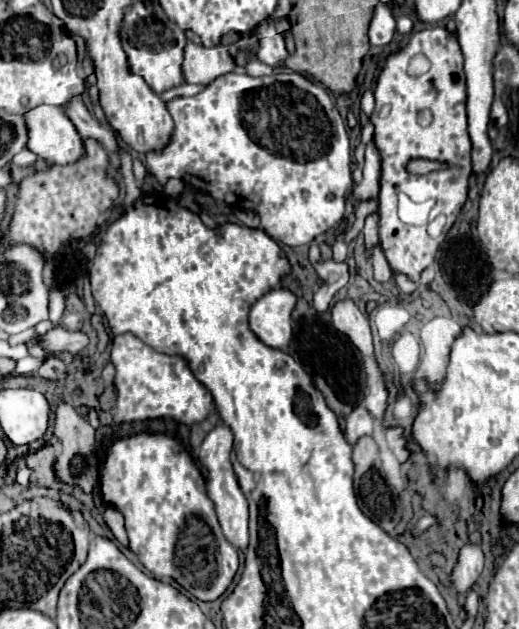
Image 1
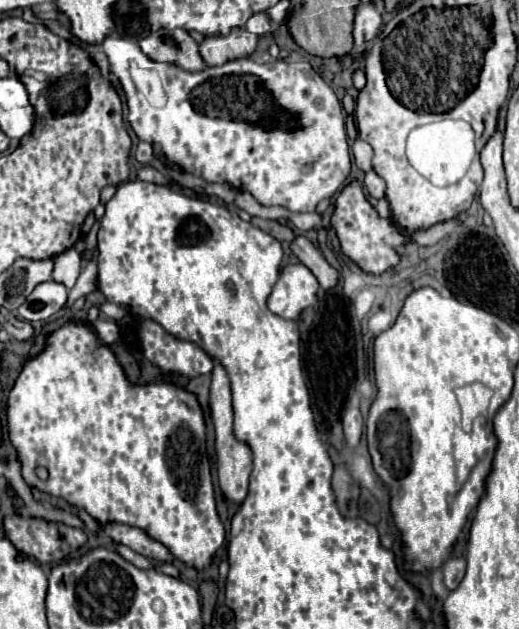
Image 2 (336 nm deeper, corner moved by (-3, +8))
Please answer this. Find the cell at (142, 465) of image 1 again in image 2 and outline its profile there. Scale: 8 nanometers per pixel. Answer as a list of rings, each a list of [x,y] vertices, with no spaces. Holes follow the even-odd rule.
[[[69,321],[45,337],[43,351],[25,363],[23,371],[19,373],[19,377],[15,379],[15,383],[9,391],[7,427],[9,427],[9,441],[17,449],[17,455],[19,455],[21,475],[29,487],[35,487],[53,497],[61,497],[77,509],[85,509],[101,525],[125,523],[125,525],[141,527],[149,537],[161,541],[179,561],[187,563],[189,567],[197,567],[197,569],[207,567],[211,563],[211,557],[215,555],[215,551],[223,545],[225,529],[223,529],[217,509],[215,509],[211,467],[209,459],[205,455],[205,421],[203,421],[203,411],[199,407],[197,397],[177,385],[171,385],[171,383],[151,383],[151,385],[131,383],[127,379],[123,367],[119,365],[115,353],[99,341],[99,337],[97,337],[97,333],[93,333],[91,325],[87,325],[83,321]],[[37,465],[43,465],[49,471],[47,481],[41,481],[35,475]]]

